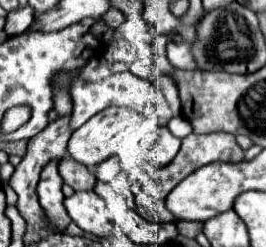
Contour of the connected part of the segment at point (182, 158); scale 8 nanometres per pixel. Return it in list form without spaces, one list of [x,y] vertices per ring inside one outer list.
[[[212,132],[212,134],[190,134],[182,140],[180,152],[176,154],[176,158],[162,166],[162,168],[154,168],[154,166],[142,166],[130,172],[128,180],[132,186],[132,194],[136,200],[136,212],[146,220],[146,222],[178,222],[176,216],[166,208],[166,196],[170,194],[170,190],[180,184],[188,174],[192,174],[194,170],[198,170],[204,164],[210,162],[240,162],[244,160],[242,150],[236,146],[236,138],[234,134],[224,134],[224,132]]]

